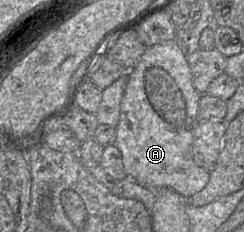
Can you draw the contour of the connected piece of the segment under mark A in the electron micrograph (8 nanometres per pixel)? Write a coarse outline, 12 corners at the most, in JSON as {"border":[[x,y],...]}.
{"border":[[176,40],[128,71],[116,126],[128,178],[190,198],[201,94]]}

